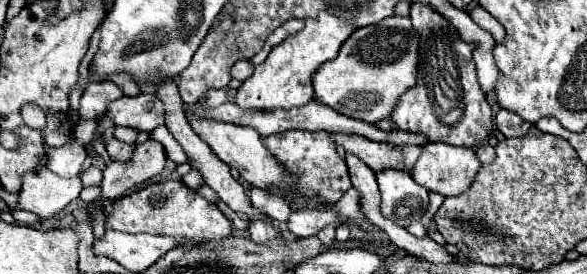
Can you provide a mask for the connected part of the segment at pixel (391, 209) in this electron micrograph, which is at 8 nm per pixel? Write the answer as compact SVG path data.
M381 170L377 172L377 184L385 218L397 220L401 226L421 220L429 206L429 192L427 188L421 188L409 172Z

